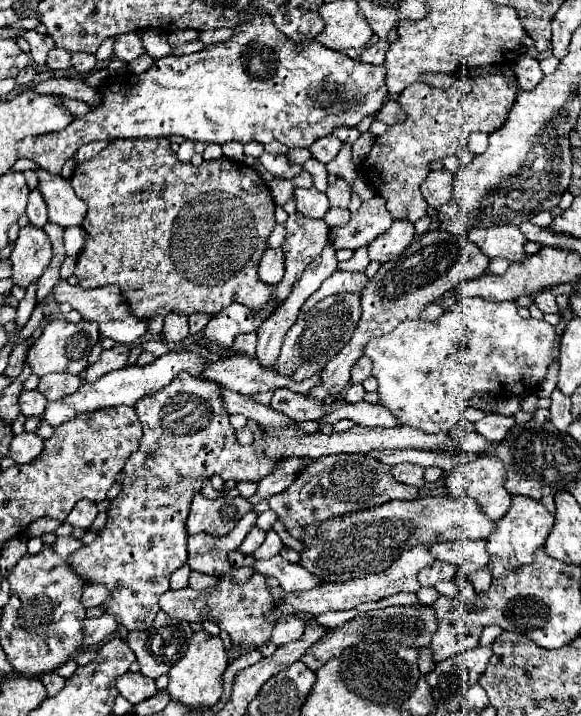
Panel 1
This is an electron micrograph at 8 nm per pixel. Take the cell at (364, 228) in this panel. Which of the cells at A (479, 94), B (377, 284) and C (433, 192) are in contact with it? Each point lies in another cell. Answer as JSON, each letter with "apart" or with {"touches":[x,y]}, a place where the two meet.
{"A":{"touches":[386,204]},"B":"apart","C":"apart"}

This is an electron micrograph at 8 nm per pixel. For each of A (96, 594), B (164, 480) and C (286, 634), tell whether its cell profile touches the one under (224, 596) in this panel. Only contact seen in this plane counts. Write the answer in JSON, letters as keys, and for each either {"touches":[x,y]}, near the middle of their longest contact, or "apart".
{"A":"apart","B":{"touches":[159,598]},"C":{"touches":[271,632]}}

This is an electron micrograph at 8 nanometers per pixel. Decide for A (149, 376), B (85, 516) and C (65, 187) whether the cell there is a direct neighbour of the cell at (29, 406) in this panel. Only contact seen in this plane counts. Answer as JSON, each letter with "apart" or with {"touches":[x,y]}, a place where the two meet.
{"A":{"touches":[45,409]},"B":"apart","C":"apart"}

